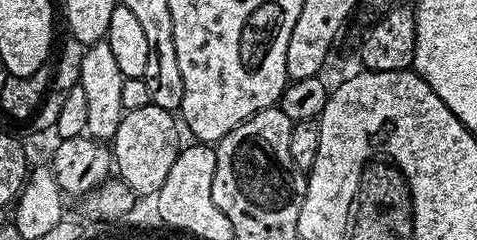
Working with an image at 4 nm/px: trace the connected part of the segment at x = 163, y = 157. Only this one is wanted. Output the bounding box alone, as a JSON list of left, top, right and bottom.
[111,104,183,197]

